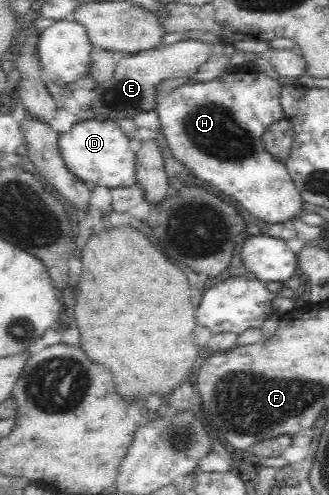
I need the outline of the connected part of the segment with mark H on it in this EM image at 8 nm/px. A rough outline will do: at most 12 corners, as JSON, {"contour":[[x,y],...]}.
{"contour":[[254,63],[156,97],[171,155],[257,219],[304,201],[263,131],[282,84]]}

